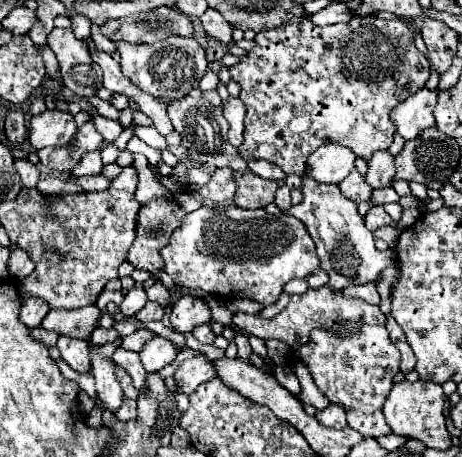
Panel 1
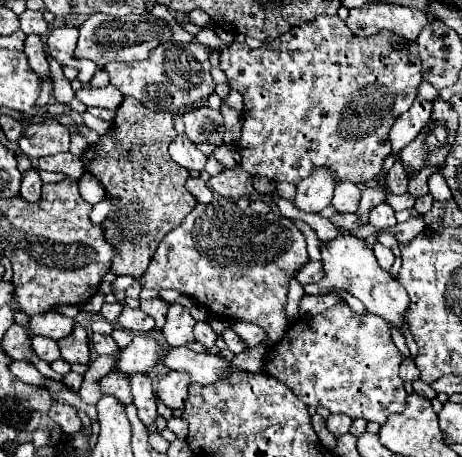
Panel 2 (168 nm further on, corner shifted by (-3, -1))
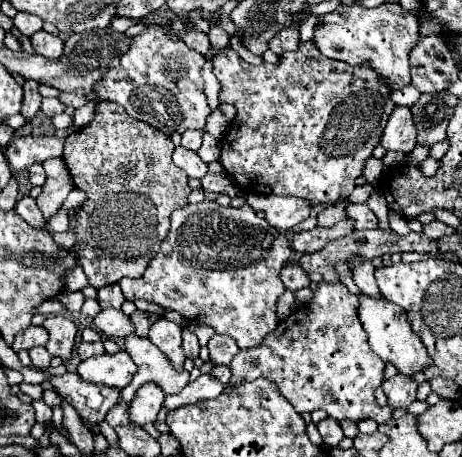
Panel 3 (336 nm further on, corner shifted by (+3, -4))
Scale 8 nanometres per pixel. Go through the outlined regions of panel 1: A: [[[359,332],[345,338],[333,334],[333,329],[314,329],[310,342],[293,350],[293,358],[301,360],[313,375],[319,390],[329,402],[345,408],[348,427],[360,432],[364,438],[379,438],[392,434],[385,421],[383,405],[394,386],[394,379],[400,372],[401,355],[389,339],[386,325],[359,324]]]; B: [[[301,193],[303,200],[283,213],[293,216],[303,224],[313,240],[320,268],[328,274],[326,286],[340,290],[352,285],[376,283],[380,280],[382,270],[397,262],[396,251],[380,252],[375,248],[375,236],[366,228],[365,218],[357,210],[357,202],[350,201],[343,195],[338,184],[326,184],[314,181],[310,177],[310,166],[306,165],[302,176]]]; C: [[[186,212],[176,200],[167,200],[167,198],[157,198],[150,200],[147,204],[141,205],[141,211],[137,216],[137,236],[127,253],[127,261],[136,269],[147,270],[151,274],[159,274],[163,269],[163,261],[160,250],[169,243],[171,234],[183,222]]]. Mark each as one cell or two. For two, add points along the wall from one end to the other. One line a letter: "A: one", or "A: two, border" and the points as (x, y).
A: one
B: one
C: one

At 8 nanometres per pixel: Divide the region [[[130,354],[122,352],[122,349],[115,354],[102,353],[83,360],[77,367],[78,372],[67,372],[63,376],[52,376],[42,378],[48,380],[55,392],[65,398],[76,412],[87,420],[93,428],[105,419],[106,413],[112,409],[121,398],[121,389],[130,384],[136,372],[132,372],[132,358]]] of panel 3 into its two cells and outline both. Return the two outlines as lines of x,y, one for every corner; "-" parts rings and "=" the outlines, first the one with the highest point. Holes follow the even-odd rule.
122,349
115,354
102,353
83,360
77,367
77,374
85,382
91,382
94,385
123,389
136,375
136,372
132,372
133,359
130,357
130,354
122,352
=
67,372
63,376
52,376
42,380
48,380
55,392
60,394
62,399
65,398
93,428
105,419
106,413
121,398
121,389
85,382
77,372

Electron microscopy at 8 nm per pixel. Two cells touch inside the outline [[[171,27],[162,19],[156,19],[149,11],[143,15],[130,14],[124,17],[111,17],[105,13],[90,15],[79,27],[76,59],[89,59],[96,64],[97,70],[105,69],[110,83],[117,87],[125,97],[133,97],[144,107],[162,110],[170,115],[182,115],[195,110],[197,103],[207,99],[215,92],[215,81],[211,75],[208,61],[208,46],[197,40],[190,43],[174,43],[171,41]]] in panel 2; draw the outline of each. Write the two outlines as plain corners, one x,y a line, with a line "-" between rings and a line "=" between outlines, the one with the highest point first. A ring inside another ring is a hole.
149,11
143,15
130,14
111,17
105,13
90,15
79,27
76,59
89,59
97,70
105,69
112,62
132,63
147,59
150,51
163,41
171,41
171,27
162,19
156,19
=
197,40
190,43
163,41
150,51
147,59
127,62
112,62
105,67
110,83
125,97
133,97
144,107
162,110
170,115
182,115
195,110
197,103
215,92
215,81
208,61
208,46

